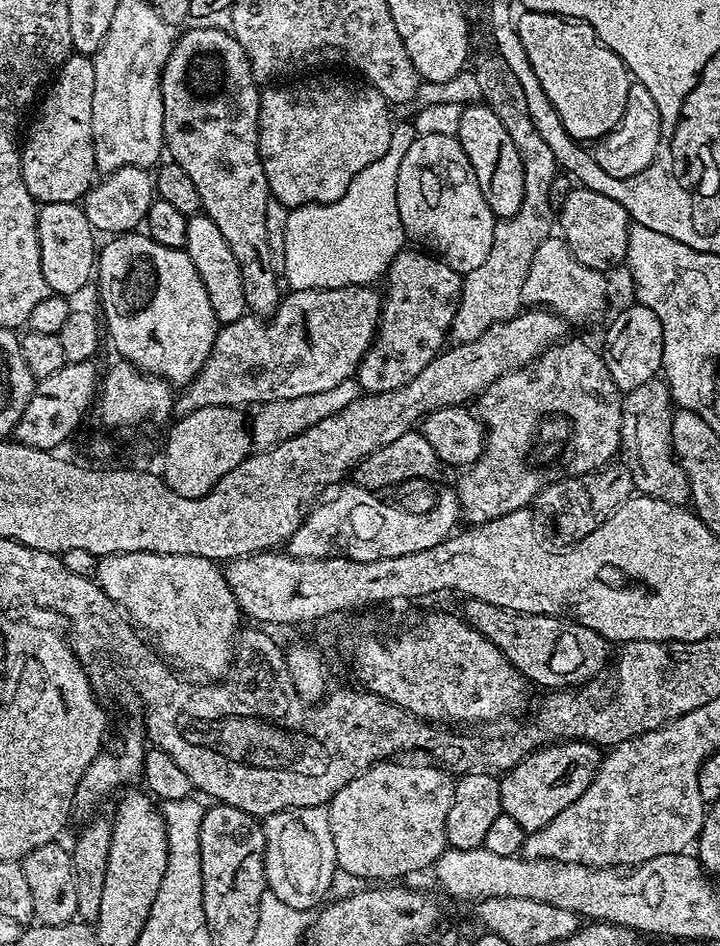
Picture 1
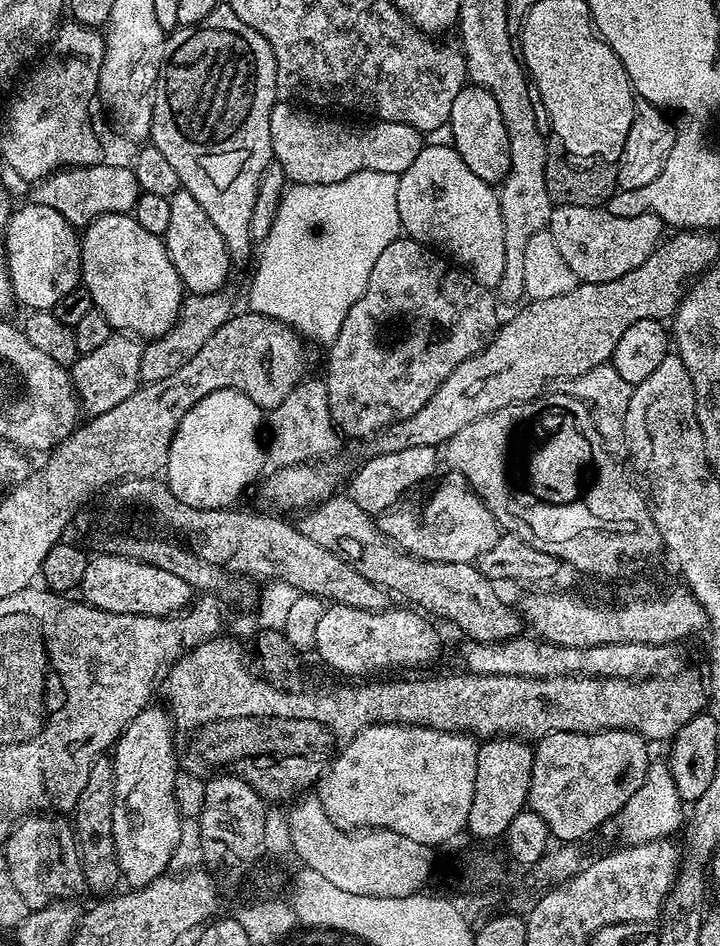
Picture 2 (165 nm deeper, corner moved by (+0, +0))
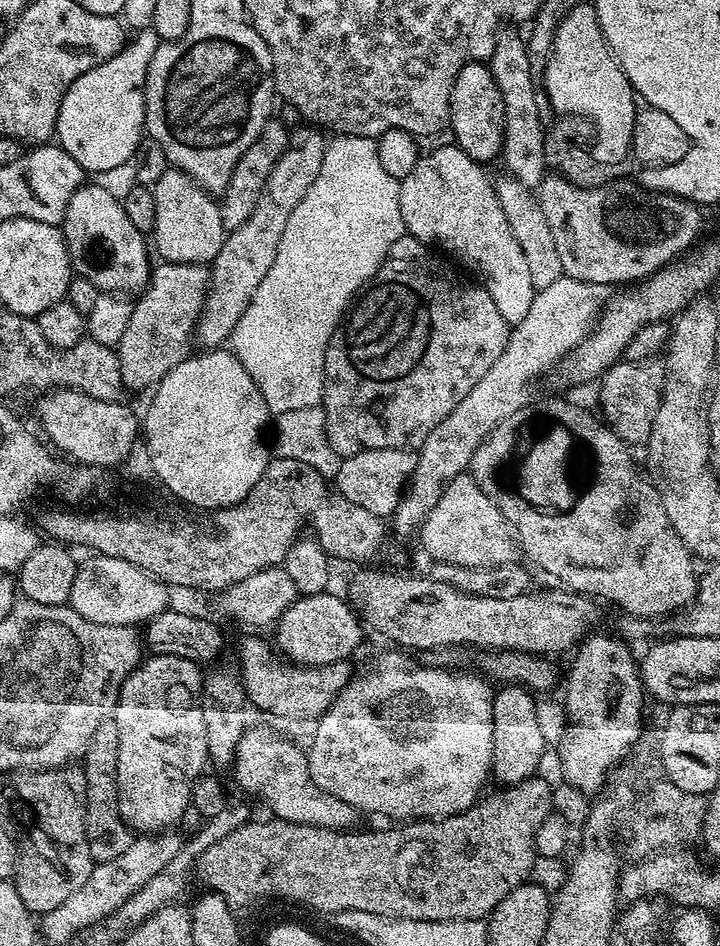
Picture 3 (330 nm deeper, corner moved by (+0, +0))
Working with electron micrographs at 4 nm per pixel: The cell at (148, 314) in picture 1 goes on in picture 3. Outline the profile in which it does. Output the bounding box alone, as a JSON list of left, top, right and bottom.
[62,182,150,294]

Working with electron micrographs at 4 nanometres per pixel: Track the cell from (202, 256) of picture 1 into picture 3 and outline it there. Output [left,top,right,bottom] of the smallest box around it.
[150,167,225,265]

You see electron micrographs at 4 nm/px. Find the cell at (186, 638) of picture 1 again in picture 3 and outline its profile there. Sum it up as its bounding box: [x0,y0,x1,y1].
[68,554,169,626]

